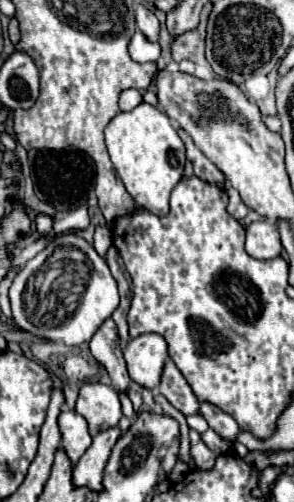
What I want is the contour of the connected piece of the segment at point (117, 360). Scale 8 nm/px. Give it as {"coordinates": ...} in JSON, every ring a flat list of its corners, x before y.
{"coordinates":[[107,318,101,324,101,328,89,340,89,348,91,348,91,354,99,362,103,362,103,366,107,368,107,372,113,380,113,388,127,390,131,386,131,380,129,380,129,374,125,368,121,342,119,342,119,334,117,334,117,326,115,326,113,318]]}

